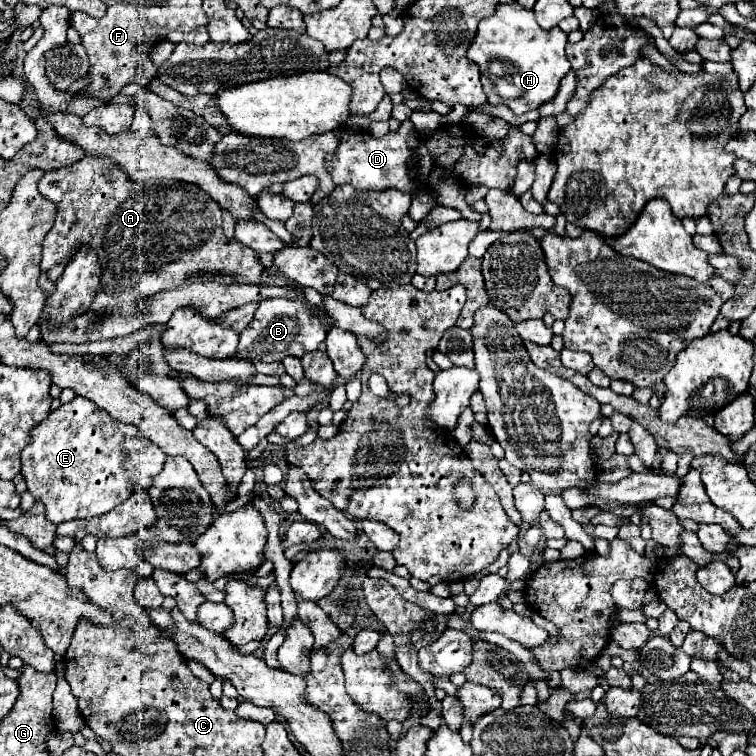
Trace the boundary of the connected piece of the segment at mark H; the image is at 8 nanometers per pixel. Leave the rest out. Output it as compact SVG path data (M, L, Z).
M513 1L499 3L495 7L495 15L479 23L467 57L481 69L481 83L489 103L505 103L515 115L521 115L537 109L557 95L559 81L571 69L571 63L565 57L565 45L567 33L563 33L559 27L549 31L541 29L533 11Z

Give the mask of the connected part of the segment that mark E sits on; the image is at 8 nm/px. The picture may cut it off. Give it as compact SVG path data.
M75 397L71 403L51 411L49 417L31 431L31 437L33 441L21 453L21 473L25 475L27 489L33 497L45 503L47 519L53 523L89 519L111 511L135 491L135 483L139 479L155 477L167 459L167 455L145 435L141 435L137 427L115 421L85 397Z

